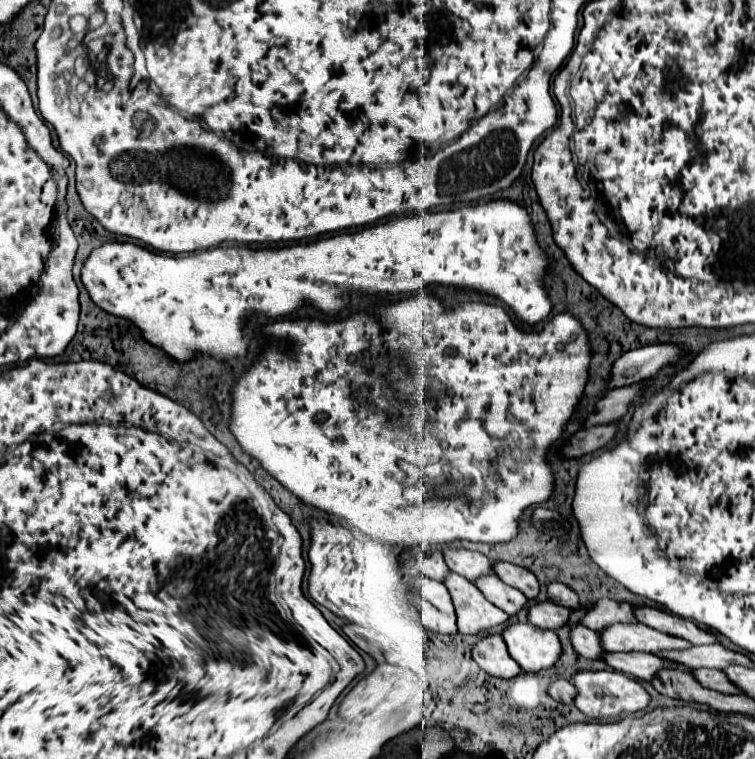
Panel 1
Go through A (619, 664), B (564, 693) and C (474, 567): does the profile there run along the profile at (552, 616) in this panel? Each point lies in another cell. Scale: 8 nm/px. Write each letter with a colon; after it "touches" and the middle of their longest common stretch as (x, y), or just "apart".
A: apart
B: apart
C: apart

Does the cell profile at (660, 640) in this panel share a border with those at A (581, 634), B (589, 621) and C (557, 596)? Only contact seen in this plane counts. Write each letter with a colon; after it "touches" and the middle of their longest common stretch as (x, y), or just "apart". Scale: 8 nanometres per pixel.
A: touches (600, 642)
B: touches (616, 622)
C: apart

